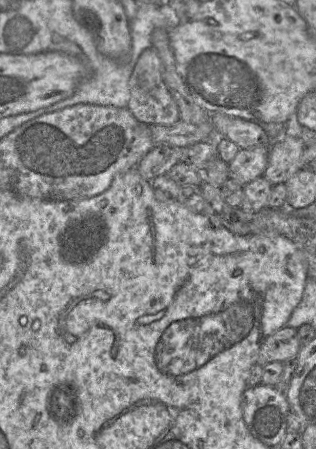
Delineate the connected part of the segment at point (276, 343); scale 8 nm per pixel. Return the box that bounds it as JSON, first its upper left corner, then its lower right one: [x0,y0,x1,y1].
[257,326,300,366]

